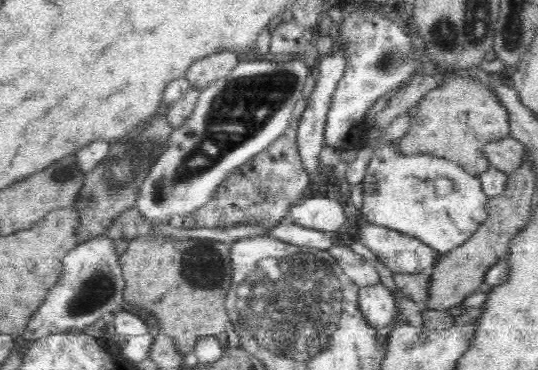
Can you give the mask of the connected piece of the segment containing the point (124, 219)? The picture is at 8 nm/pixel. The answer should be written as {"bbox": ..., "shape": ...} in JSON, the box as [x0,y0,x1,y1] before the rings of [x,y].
{"bbox":[106,206,154,243],"shape":[[[132,206],[116,216],[106,231],[106,237],[112,242],[120,241],[120,238],[128,238],[128,243],[130,243],[133,238],[150,234],[153,227],[154,223],[144,218],[136,207]]]}

